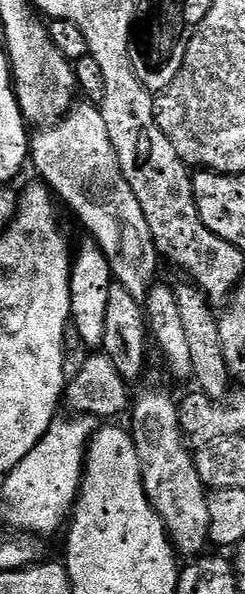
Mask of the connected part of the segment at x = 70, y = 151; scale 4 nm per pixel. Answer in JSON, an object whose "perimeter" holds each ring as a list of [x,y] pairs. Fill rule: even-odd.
{"perimeter":[[[40,52],[37,65],[31,69],[32,75],[49,77],[37,85],[37,98],[32,98],[31,110],[24,116],[26,122],[37,126],[31,137],[31,165],[37,168],[37,173],[58,198],[61,197],[73,208],[74,213],[83,224],[89,228],[94,237],[96,248],[100,249],[110,265],[112,280],[122,285],[138,303],[144,302],[149,296],[154,284],[153,276],[157,273],[157,257],[159,261],[159,246],[153,242],[153,228],[143,215],[143,207],[139,207],[139,199],[135,199],[135,191],[131,191],[129,181],[123,175],[117,152],[108,138],[104,115],[96,104],[81,105],[73,114],[67,117],[71,102],[77,91],[77,77],[72,69],[70,60],[62,55],[49,56]]]}

